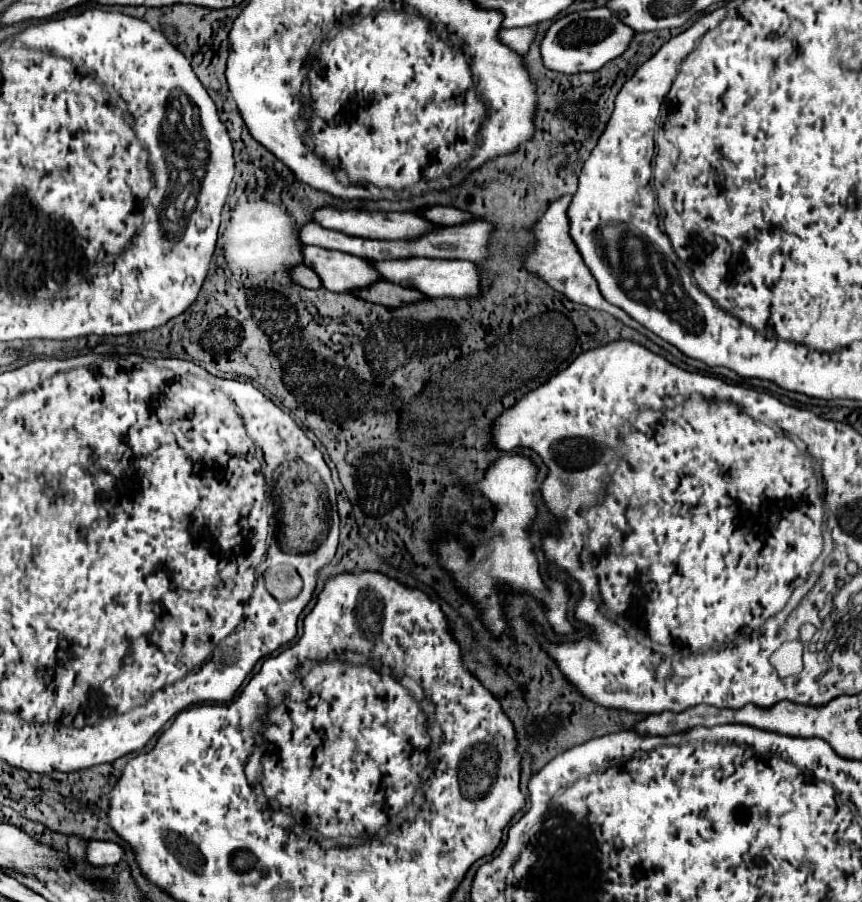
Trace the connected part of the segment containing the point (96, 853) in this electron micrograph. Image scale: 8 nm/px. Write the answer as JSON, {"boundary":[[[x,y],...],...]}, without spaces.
{"boundary":[[[90,841],[88,843],[88,861],[96,867],[116,865],[124,857],[124,849],[112,841]]]}

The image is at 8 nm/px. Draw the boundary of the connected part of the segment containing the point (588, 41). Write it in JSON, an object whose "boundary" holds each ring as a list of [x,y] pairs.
{"boundary":[[[606,7],[592,9],[592,11],[576,11],[552,23],[540,45],[540,53],[544,65],[552,71],[560,71],[560,73],[598,71],[608,61],[620,57],[628,49],[632,37],[634,37],[634,29],[622,23],[622,17],[618,17],[618,13]]]}

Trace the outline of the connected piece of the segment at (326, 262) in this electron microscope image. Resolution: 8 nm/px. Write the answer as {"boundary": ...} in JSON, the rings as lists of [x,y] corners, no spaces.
{"boundary":[[[304,245],[304,263],[320,273],[324,287],[330,291],[366,289],[382,279],[372,261],[342,251]]]}

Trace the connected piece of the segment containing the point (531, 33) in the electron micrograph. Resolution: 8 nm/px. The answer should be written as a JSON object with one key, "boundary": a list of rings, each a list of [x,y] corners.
{"boundary":[[[516,27],[516,29],[504,29],[500,33],[500,39],[504,41],[504,45],[516,49],[518,53],[528,53],[532,41],[536,37],[536,29],[534,27]]]}

